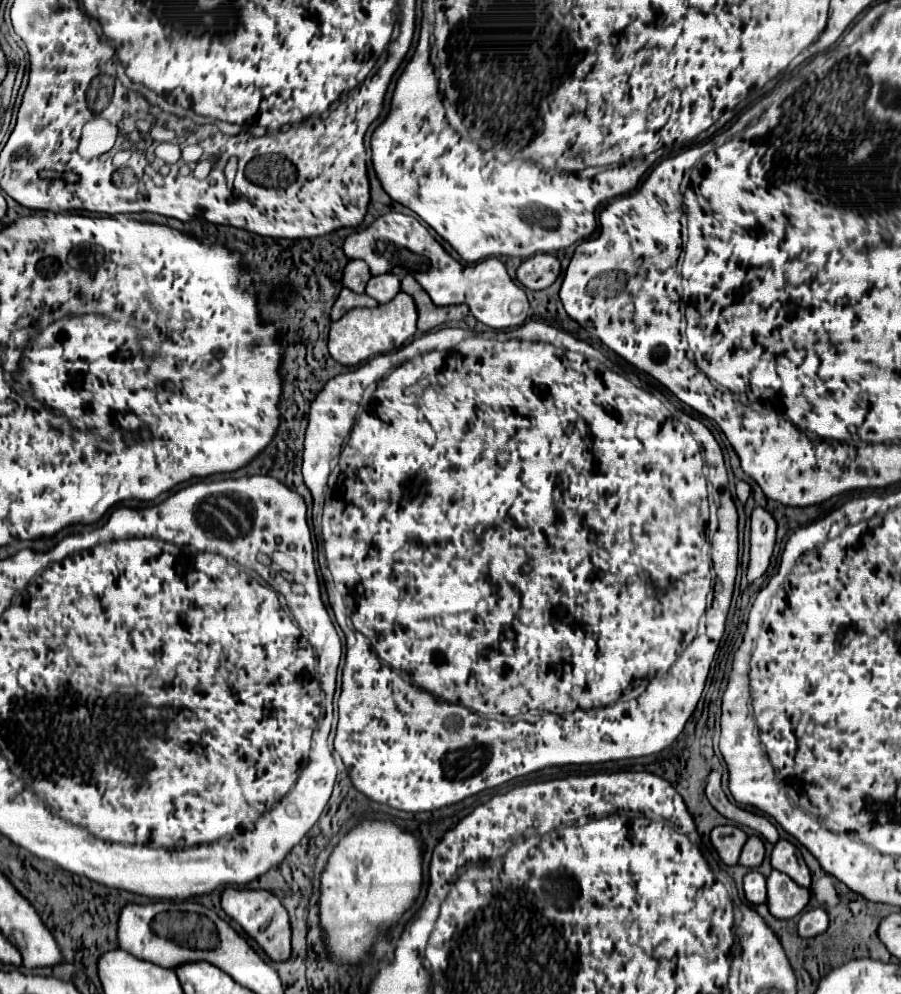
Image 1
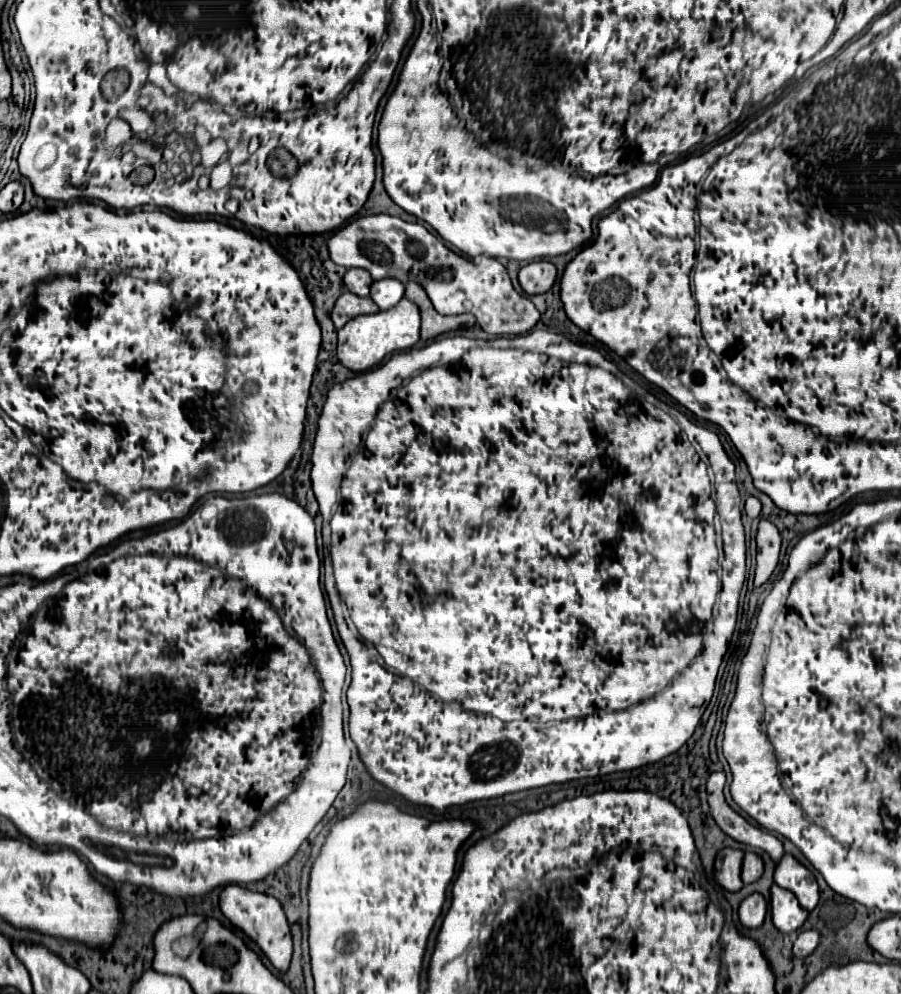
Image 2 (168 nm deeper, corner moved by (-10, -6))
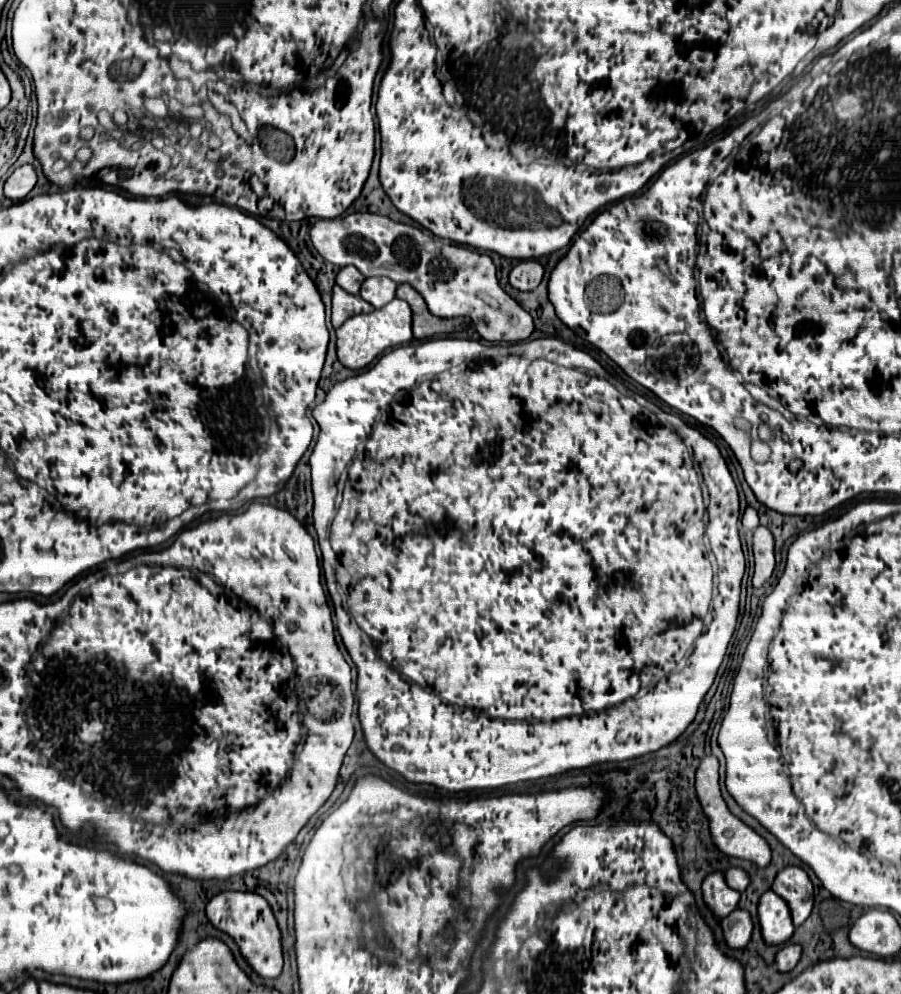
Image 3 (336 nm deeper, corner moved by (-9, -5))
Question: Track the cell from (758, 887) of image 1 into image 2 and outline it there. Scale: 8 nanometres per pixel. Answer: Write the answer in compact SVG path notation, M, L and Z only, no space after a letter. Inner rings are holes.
M752 893L740 905L740 923L744 927L750 927L750 929L760 927L764 917L766 917L766 911L768 911L768 903L766 903L764 895Z

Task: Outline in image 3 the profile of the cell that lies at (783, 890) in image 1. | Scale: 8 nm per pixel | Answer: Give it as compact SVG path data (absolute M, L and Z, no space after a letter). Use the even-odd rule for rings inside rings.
M767 890L759 898L757 906L757 916L759 916L759 926L761 926L761 936L767 946L779 946L785 944L791 934L793 934L793 922L791 922L791 912L773 890Z

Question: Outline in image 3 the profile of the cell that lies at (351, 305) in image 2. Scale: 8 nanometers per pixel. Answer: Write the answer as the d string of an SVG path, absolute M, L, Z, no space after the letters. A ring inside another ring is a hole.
M333 286L333 328L339 328L347 318L355 316L355 314L363 314L363 312L373 312L375 308L365 302L361 296L353 296L349 292L345 292L339 286Z

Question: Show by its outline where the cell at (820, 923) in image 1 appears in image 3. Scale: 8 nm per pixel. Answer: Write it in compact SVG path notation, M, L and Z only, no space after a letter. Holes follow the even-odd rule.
M787 944L783 946L777 956L775 956L775 964L777 964L777 970L779 972L789 972L795 968L795 964L799 962L801 958L801 946L797 944Z

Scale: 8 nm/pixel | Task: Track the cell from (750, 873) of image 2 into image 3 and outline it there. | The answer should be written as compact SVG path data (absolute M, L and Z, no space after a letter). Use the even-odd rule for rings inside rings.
M729 868L729 870L725 870L725 882L727 882L729 888L733 888L737 892L743 892L749 884L749 876L741 868Z

